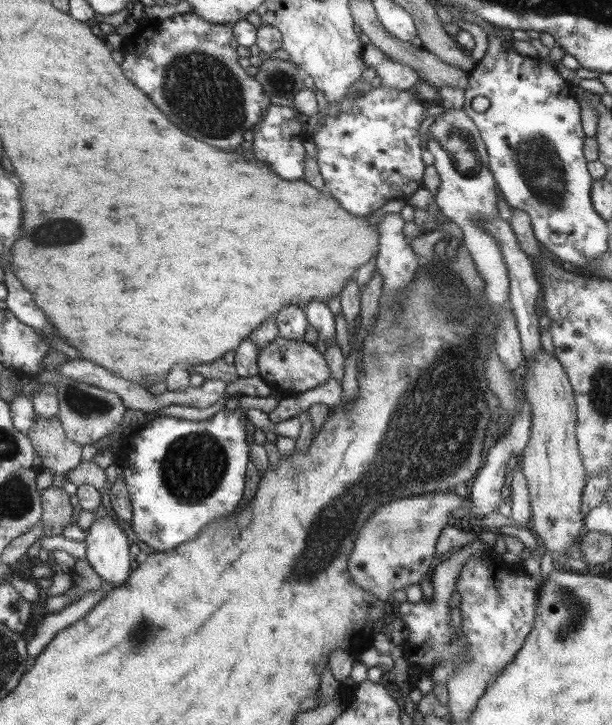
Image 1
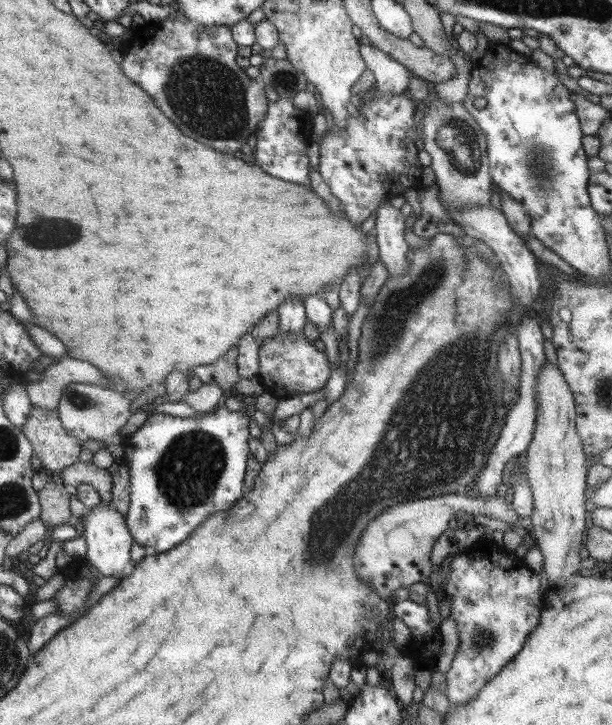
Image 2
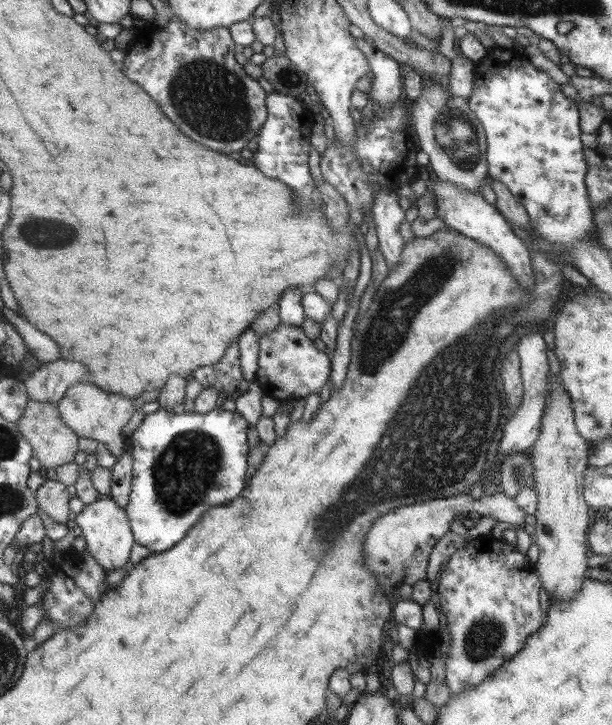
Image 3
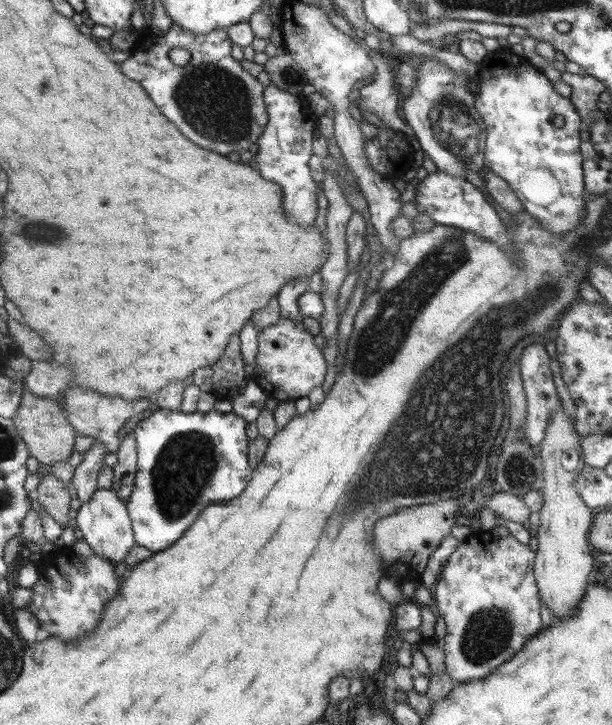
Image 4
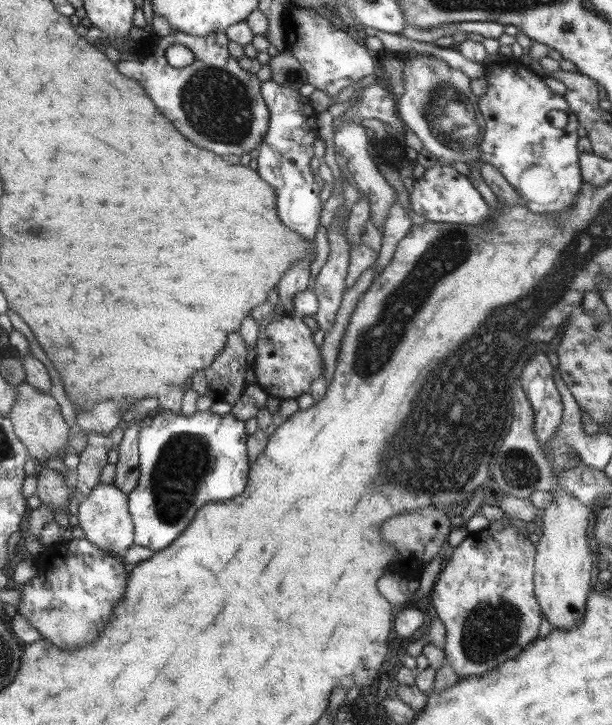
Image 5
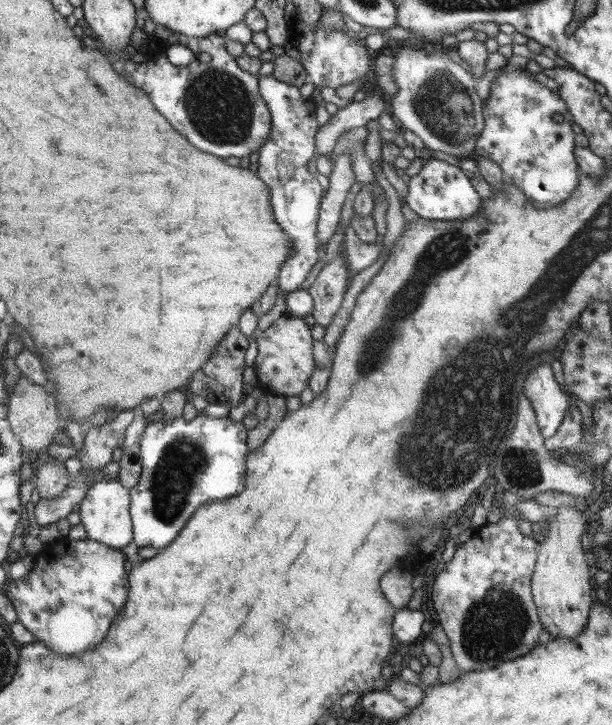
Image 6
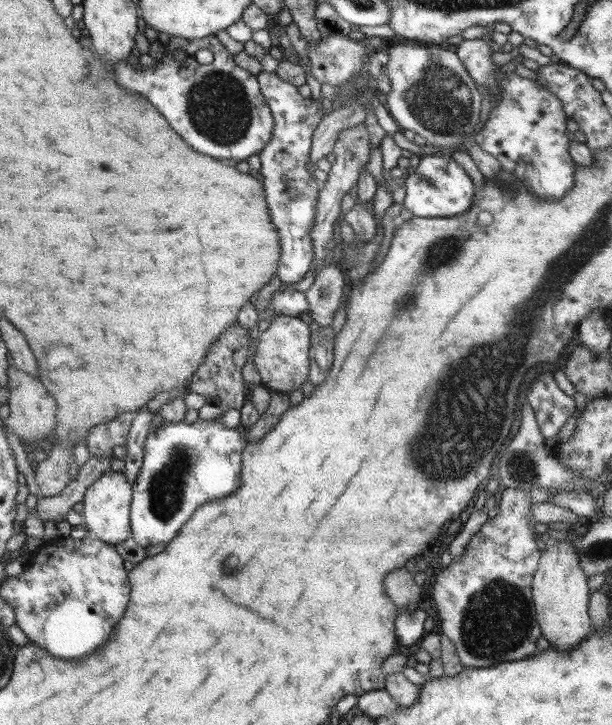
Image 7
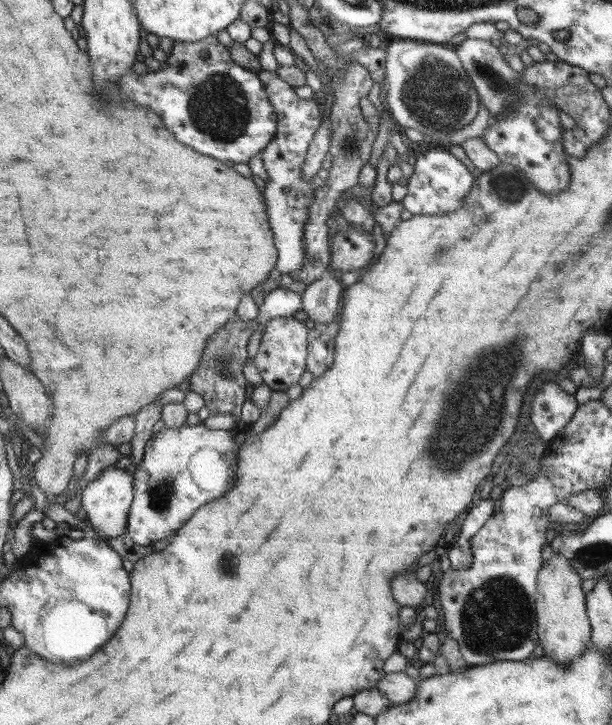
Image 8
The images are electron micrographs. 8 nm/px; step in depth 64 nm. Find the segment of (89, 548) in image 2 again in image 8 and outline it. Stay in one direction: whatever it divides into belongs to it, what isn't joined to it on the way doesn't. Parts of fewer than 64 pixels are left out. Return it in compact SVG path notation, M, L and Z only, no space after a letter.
M109 466L99 472L89 485L86 485L80 494L80 505L85 512L86 522L91 529L100 537L115 538L126 534L125 526L128 524L128 510L132 504L133 498L132 477L125 470L116 466Z

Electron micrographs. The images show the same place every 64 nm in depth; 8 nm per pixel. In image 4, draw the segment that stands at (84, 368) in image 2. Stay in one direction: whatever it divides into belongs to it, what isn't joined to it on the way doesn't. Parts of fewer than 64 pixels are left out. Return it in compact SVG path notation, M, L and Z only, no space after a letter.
M31 361L31 370L24 377L24 388L41 398L55 399L60 391L66 390L72 370L51 362Z

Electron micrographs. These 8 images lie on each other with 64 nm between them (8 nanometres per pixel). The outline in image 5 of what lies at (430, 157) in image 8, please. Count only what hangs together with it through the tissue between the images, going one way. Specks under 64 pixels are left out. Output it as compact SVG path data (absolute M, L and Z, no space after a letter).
M435 163L424 170L422 177L413 179L412 191L408 194L410 210L435 223L467 224L477 226L489 218L490 207L473 188L467 177L447 164Z

